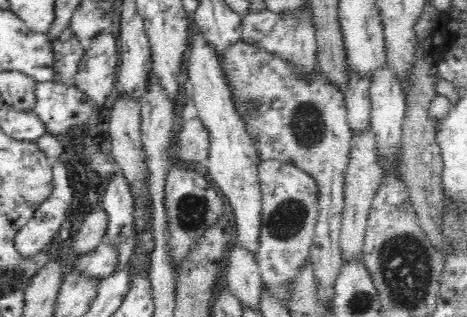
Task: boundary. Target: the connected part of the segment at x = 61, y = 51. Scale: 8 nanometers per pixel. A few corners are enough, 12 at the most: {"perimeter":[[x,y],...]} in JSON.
{"perimeter":[[70,28],[52,43],[54,82],[73,87],[85,44]]}

